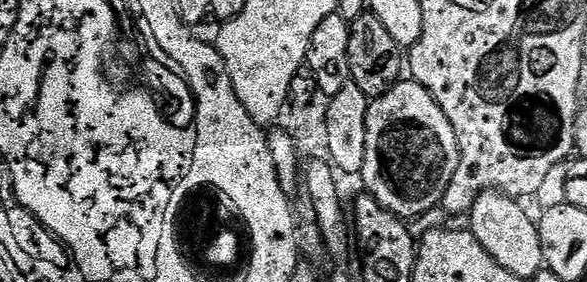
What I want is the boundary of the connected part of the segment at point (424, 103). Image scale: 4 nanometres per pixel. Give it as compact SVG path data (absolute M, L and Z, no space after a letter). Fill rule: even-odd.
M402 79L388 89L382 97L372 98L367 111L367 159L361 168L365 193L373 197L387 211L402 219L421 217L440 206L451 179L461 162L459 139L451 119L443 115L439 103L418 83L412 79Z

